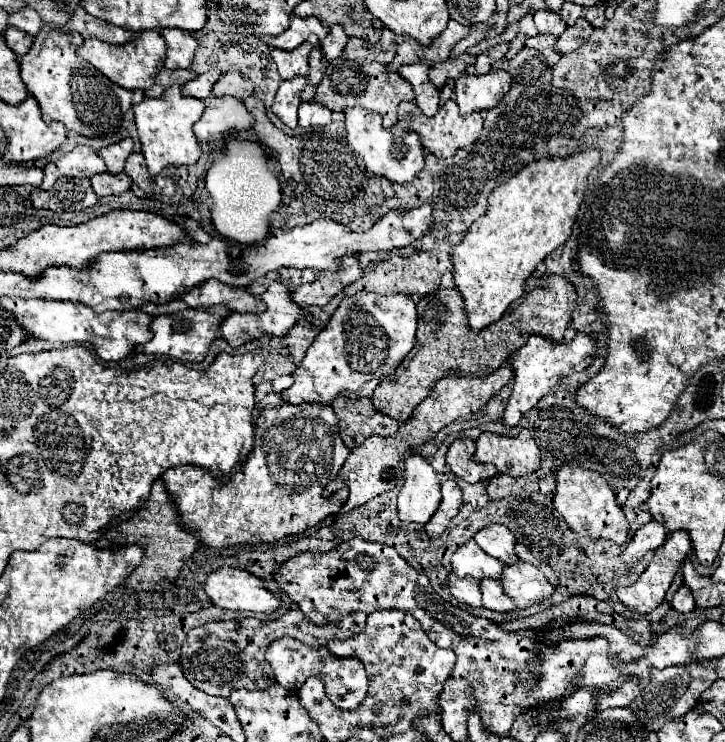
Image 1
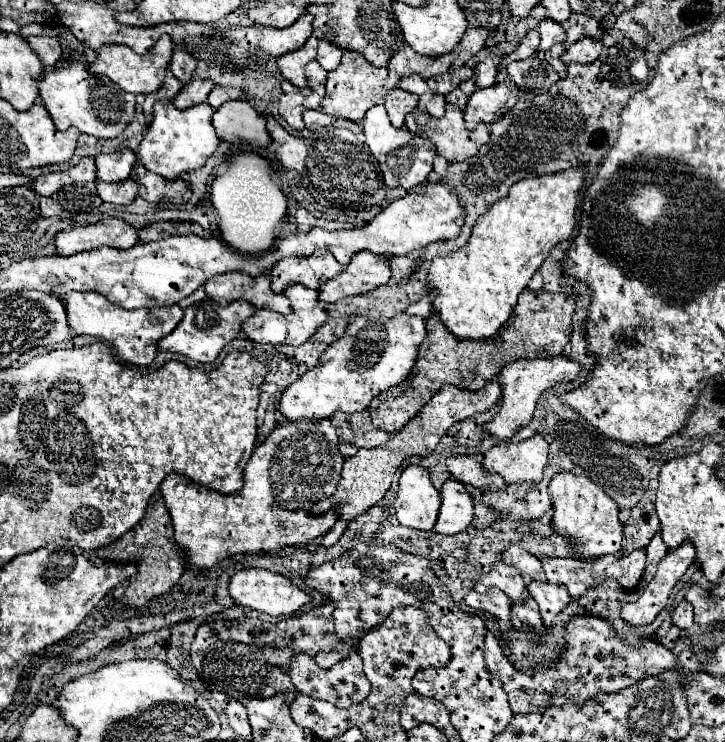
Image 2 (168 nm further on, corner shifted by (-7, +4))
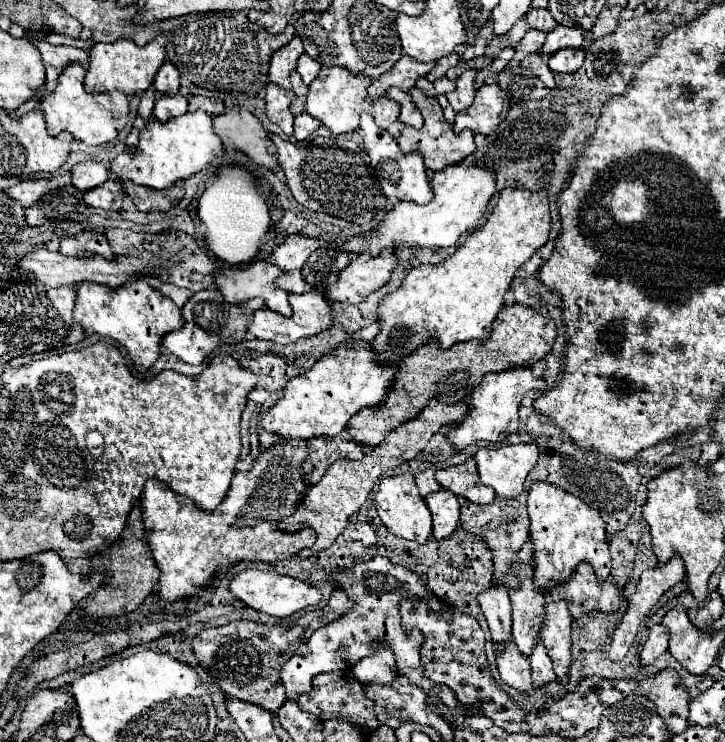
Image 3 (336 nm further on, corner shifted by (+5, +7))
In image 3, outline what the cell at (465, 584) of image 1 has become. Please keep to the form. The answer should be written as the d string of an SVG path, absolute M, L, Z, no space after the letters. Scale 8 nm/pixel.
M514 641L508 643L508 649L504 651L504 657L496 657L498 671L502 681L516 689L518 693L526 693L532 689L532 677L530 677L530 663L526 657L520 655Z

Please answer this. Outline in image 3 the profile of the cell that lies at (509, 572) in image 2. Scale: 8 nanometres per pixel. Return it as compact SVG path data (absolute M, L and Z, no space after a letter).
M490 585L488 591L484 591L480 597L480 607L482 613L488 621L490 633L492 633L492 641L496 645L496 651L504 649L504 643L510 639L510 631L512 631L512 605L510 605L510 597L508 593L498 585Z

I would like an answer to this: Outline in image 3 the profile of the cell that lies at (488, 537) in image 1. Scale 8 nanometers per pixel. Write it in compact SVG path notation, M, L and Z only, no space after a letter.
M532 579L524 581L520 591L510 593L512 609L514 609L514 629L512 639L518 651L524 657L532 655L536 639L540 637L540 627L544 625L544 605L546 599L542 593L534 591Z

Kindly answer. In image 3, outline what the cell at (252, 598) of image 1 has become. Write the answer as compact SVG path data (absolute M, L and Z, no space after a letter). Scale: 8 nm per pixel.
M246 569L242 573L238 573L232 581L230 581L230 591L234 593L234 597L238 597L242 603L246 603L248 607L272 615L272 617L290 617L306 607L318 605L322 601L322 593L298 579L274 573L274 571L258 571L258 569Z

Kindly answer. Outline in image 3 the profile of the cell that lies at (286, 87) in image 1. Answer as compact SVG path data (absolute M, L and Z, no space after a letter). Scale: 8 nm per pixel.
M274 83L266 85L266 115L286 135L292 135L292 121L294 121L294 115L290 113L290 101L292 101L290 91L284 91Z

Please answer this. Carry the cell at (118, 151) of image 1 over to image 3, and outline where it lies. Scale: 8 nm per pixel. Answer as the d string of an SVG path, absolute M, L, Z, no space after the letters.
M84 161L84 163L78 163L74 169L72 169L72 185L78 189L78 191L90 191L98 185L102 185L104 181L108 181L108 167L102 165L102 163L96 163L96 161Z

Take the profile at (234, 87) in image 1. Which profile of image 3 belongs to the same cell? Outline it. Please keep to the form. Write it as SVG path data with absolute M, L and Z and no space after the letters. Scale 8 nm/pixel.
M190 97L188 109L190 111L202 109L208 115L220 115L220 113L224 113L224 103L220 99L210 99L210 97Z

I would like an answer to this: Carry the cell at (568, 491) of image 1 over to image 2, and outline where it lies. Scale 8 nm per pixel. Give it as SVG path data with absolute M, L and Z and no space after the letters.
M558 472L548 486L554 504L554 528L564 538L572 540L582 558L600 558L606 554L622 556L624 526L618 518L618 504L590 478L574 472Z

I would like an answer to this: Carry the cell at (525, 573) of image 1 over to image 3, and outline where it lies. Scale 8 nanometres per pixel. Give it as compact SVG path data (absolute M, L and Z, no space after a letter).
M548 601L546 605L546 623L542 627L542 643L548 651L548 657L554 663L556 677L566 683L572 665L572 615L564 601Z

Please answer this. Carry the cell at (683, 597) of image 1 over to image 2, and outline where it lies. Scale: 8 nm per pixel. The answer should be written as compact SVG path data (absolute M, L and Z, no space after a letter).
M682 600L682 602L676 606L674 614L672 614L674 626L678 626L678 628L690 628L692 622L694 622L692 618L694 618L694 608L692 608L692 604L688 604L688 600Z

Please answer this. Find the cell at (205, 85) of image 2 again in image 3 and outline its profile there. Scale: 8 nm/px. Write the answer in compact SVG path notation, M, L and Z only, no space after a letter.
M174 95L174 97L160 97L154 105L154 117L160 121L160 123L166 123L174 117L180 117L184 115L188 109L188 97L186 95Z

